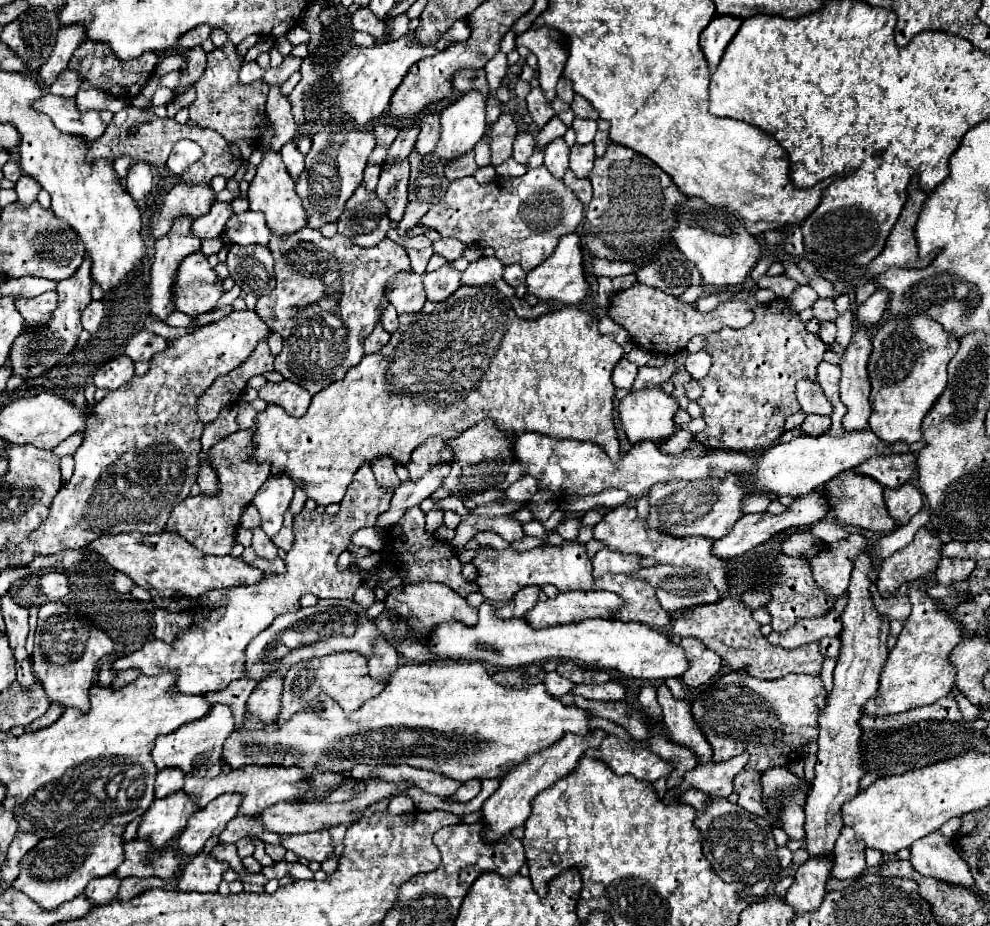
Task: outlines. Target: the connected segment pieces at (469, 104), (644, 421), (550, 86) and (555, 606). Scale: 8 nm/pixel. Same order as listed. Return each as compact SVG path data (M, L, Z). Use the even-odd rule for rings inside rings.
M468 92L440 114L440 140L434 154L440 164L448 166L470 152L482 138L486 128L486 98L478 92Z
M642 390L642 392L630 392L624 400L620 400L618 412L620 412L620 426L628 440L632 444L636 442L662 442L668 436L674 434L674 414L678 410L678 404L672 396L664 394L662 390Z
M530 28L516 36L516 46L526 46L538 56L538 71L540 86L546 96L546 102L556 98L556 84L564 70L568 52L562 46L560 34L552 32L550 28Z
M590 590L590 592L566 592L556 598L548 598L546 602L538 602L528 614L526 620L534 628L556 626L582 622L588 618L614 618L614 612L622 608L624 600L606 590Z

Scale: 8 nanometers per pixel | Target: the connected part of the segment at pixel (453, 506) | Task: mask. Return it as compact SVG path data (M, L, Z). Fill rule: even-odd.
M442 498L442 500L436 500L436 504L442 508L442 512L448 512L448 510L456 510L460 512L462 516L466 516L470 510L462 504L462 500L458 498Z

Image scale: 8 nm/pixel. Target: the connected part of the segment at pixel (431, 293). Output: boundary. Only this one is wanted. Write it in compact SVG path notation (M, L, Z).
M444 264L436 272L424 274L424 290L430 302L440 302L452 296L460 288L460 272Z

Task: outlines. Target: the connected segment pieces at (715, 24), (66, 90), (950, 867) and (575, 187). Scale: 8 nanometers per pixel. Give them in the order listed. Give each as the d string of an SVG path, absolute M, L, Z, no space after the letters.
M716 16L708 28L702 32L700 36L700 48L704 52L704 58L708 62L710 72L716 70L716 66L720 64L726 46L730 44L730 40L736 36L738 28L740 28L742 20L734 18L734 16Z
M64 70L58 80L48 88L52 94L56 96L64 96L64 98L74 98L76 92L78 92L78 86L80 86L82 78L78 72L74 70Z
M942 834L924 836L910 846L910 862L922 876L938 878L946 884L974 888L968 864L958 856L952 842Z
M568 170L566 176L564 176L564 184L576 194L576 198L578 198L584 206L590 204L590 198L592 198L592 186L590 186L590 180L588 180L588 178L576 178L574 172Z

